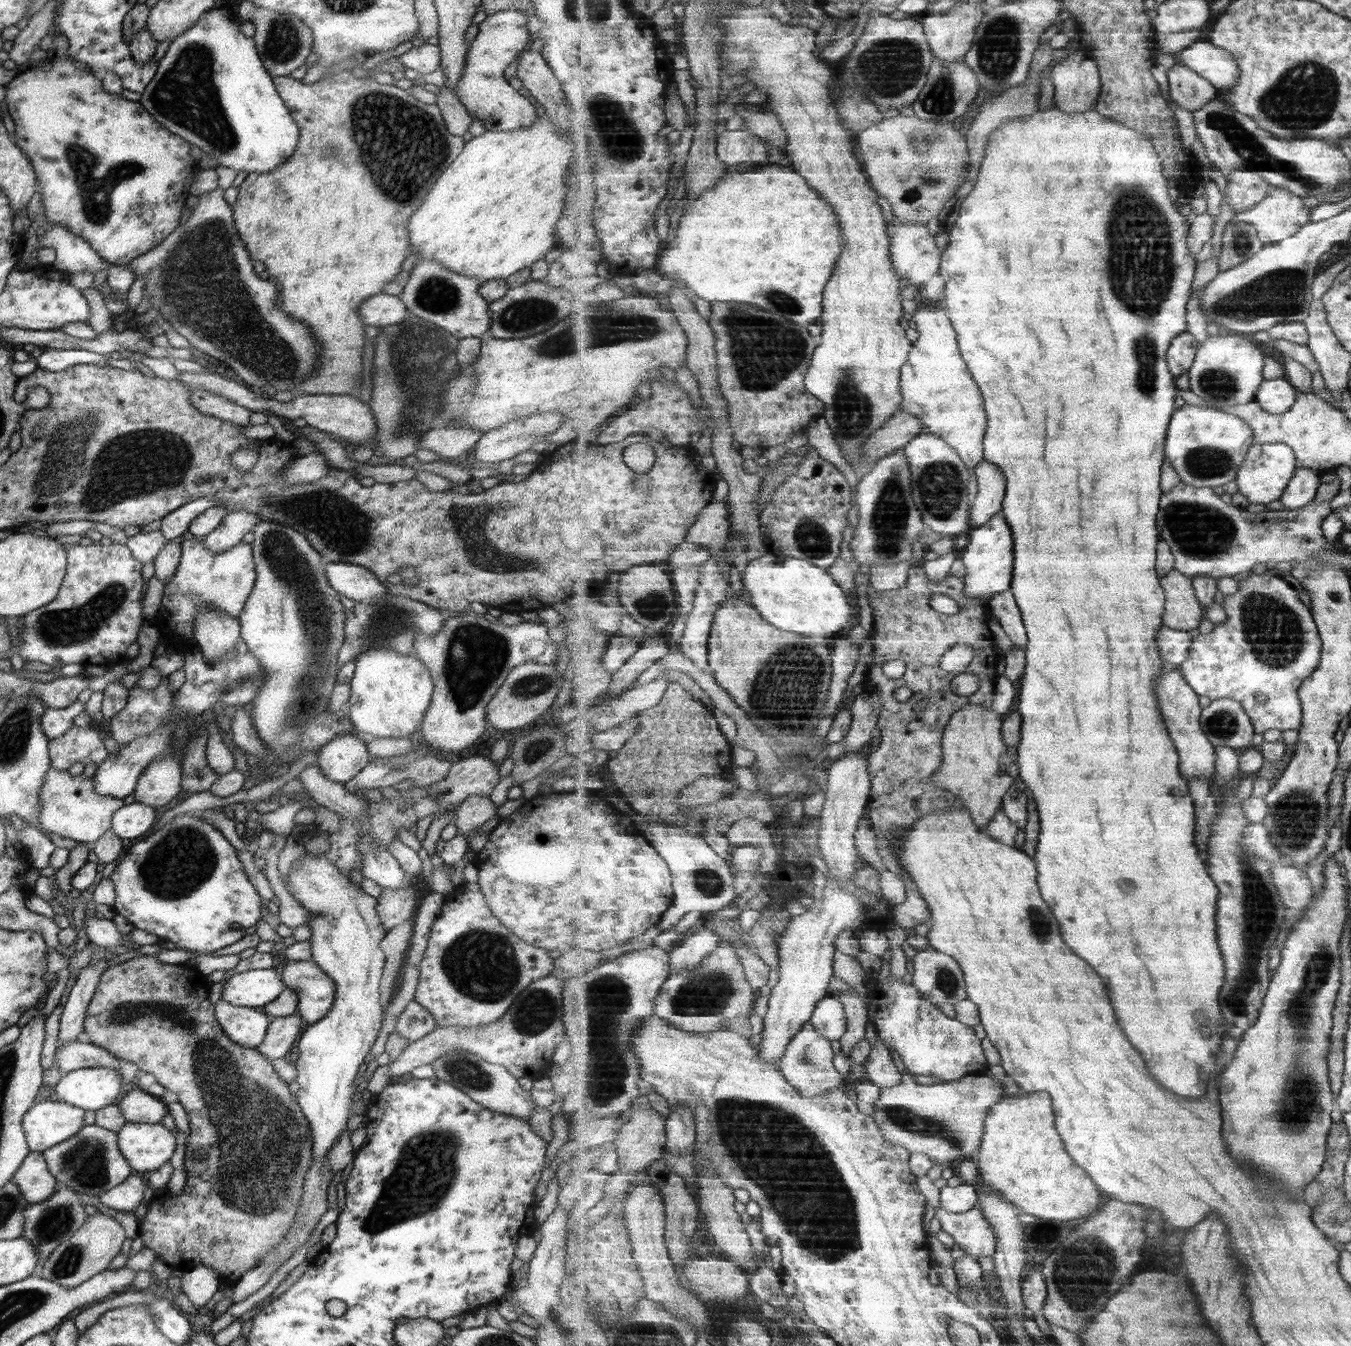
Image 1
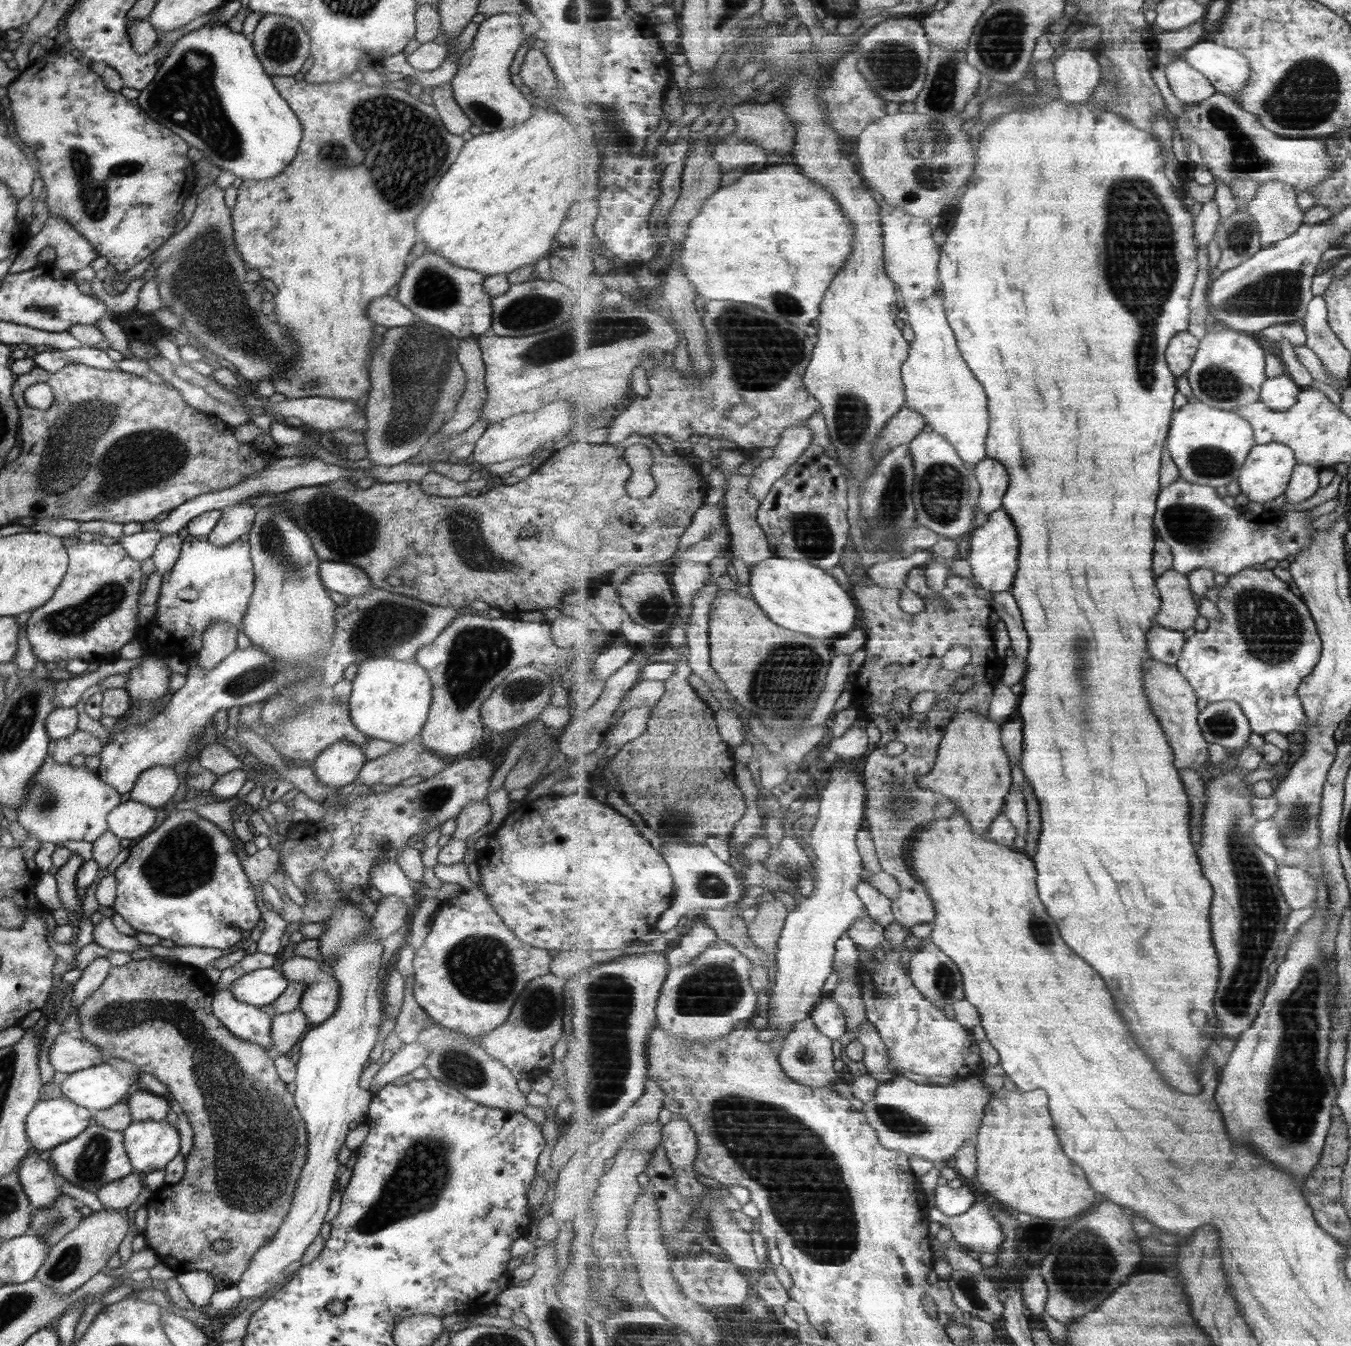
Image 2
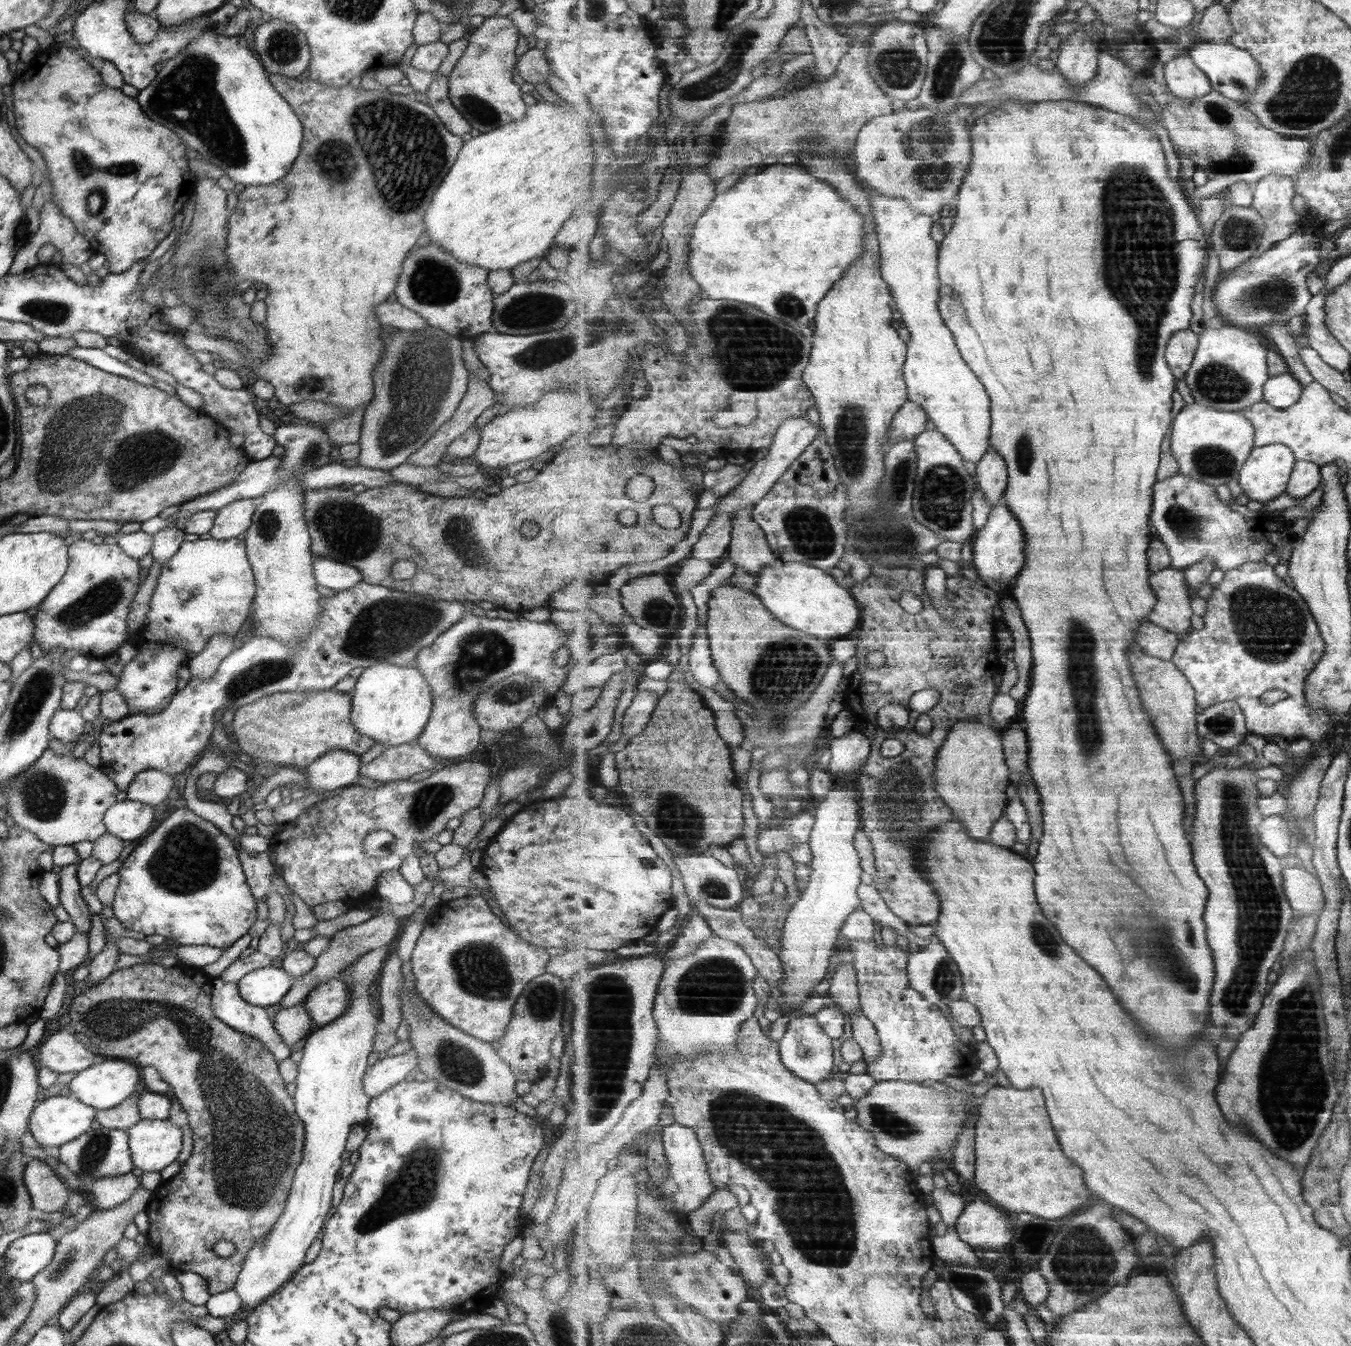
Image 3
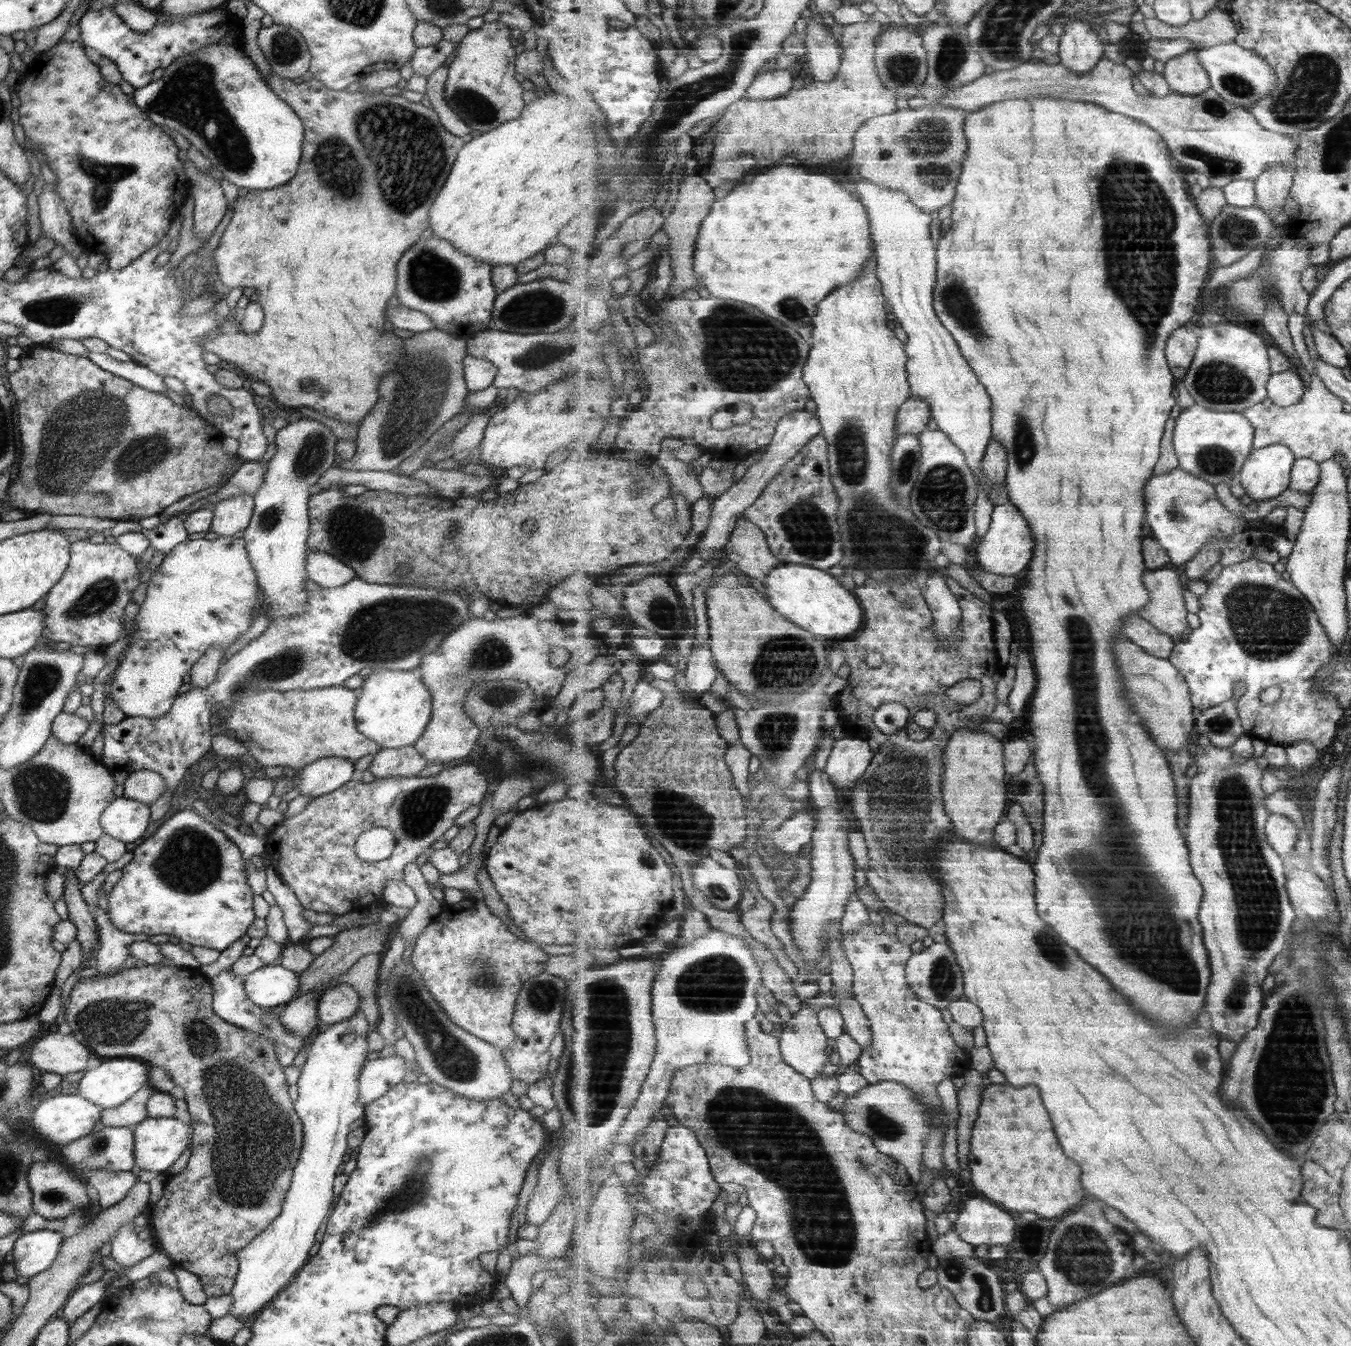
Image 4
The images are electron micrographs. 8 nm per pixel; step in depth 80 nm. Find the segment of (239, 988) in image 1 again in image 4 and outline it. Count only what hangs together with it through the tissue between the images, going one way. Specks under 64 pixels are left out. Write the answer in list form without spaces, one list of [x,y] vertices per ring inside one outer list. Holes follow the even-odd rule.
[[[276,963],[263,965],[242,978],[245,996],[262,1010],[275,1010],[293,998],[297,977]]]

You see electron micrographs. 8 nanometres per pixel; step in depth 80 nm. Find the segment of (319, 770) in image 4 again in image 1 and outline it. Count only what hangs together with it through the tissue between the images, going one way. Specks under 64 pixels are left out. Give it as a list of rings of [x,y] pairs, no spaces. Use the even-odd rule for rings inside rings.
[[[358,733],[334,736],[318,750],[315,764],[329,780],[345,784],[371,759],[367,739]]]

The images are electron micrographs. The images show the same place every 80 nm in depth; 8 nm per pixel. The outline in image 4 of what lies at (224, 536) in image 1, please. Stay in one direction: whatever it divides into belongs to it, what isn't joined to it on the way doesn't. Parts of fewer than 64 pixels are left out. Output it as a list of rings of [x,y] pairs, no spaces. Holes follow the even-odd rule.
[[[237,495],[220,500],[212,508],[212,523],[209,531],[218,537],[233,536],[249,524],[254,500],[250,495]]]

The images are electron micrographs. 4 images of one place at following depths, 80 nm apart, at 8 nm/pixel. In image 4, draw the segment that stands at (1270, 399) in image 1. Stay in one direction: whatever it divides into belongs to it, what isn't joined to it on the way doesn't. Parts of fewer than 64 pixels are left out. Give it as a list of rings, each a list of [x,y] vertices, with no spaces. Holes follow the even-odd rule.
[[[1287,370],[1282,373],[1272,374],[1267,383],[1268,397],[1281,407],[1291,407],[1301,402],[1306,388],[1299,373]]]

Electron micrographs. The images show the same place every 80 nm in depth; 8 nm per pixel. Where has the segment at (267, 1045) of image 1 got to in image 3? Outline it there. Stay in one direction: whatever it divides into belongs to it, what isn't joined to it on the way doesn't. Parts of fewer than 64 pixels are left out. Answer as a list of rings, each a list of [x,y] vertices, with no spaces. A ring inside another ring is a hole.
[[[304,1001],[289,1008],[276,1008],[271,1011],[271,1024],[281,1043],[287,1048],[306,1039],[311,1032],[311,1019],[307,1016]]]

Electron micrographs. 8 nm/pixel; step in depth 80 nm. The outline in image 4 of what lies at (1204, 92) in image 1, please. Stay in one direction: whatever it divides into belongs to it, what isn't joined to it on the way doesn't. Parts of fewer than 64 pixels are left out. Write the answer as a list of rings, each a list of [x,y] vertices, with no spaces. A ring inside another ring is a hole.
[[[1196,50],[1168,60],[1163,76],[1169,84],[1169,90],[1185,96],[1197,96],[1212,87],[1210,74],[1203,68]]]

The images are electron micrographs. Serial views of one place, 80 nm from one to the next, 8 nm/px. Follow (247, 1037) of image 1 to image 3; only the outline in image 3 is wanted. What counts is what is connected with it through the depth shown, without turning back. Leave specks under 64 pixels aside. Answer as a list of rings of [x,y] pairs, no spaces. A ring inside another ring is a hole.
[[[215,977],[212,981],[212,991],[210,993],[210,1005],[215,1018],[221,1020],[227,1027],[233,1029],[233,1031],[239,1033],[239,1035],[246,1035],[259,1041],[259,1043],[271,1052],[277,1062],[290,1055],[289,1048],[281,1043],[281,1037],[279,1037],[273,1029],[271,1024],[271,1011],[267,1008],[247,1004],[247,1002],[239,996],[236,983],[229,984]]]

